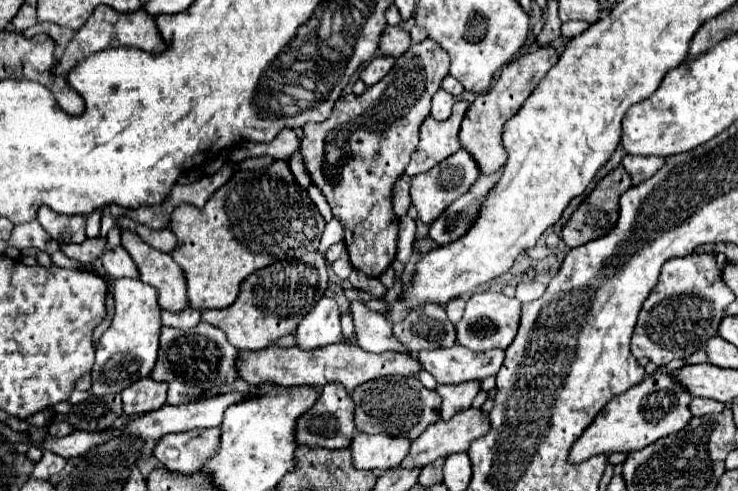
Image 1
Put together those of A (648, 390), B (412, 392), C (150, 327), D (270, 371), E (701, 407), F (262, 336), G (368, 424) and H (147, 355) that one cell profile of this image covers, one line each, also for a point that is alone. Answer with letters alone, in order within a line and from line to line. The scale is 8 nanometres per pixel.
A
B G
C H
D
E
F

